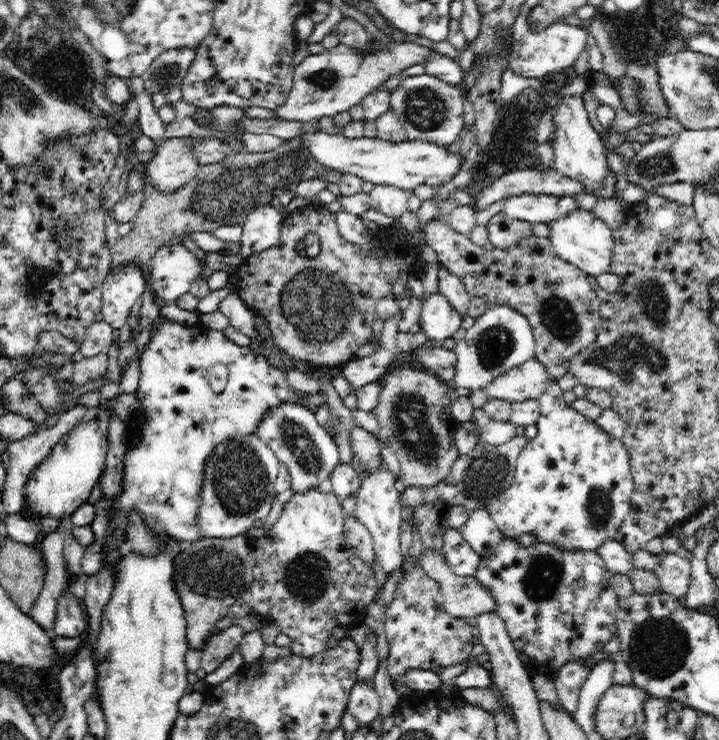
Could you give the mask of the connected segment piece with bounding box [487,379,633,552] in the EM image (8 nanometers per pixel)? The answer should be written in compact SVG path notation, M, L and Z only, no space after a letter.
M552 379L544 394L540 395L537 400L540 414L535 422L537 434L522 448L512 484L489 502L487 509L503 538L508 540L532 534L535 542L554 545L560 550L596 552L598 546L615 540L620 525L630 512L633 493L630 456L621 439L614 438L596 421L568 405L562 393L556 379Z

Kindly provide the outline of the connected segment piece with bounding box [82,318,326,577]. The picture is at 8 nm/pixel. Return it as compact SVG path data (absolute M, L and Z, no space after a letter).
M164 318L164 320L162 320L162 324L160 324L160 328L154 332L154 338L150 340L150 344L146 346L146 350L144 350L144 352L142 352L142 356L140 356L139 371L139 385L135 396L139 403L138 411L143 413L145 418L137 424L139 433L133 438L133 441L129 441L129 443L132 444L132 446L130 446L130 450L128 450L128 446L126 445L125 452L121 454L123 473L121 476L119 491L113 497L102 494L102 496L98 498L94 504L91 504L95 510L93 521L89 525L92 529L93 541L85 548L82 560L82 572L87 577L96 576L96 574L100 574L102 570L106 570L106 568L110 566L110 561L108 561L108 557L106 557L106 550L108 550L108 547L106 546L108 546L108 540L110 540L110 536L114 536L116 532L121 532L121 534L124 535L124 538L126 537L128 522L130 522L132 512L135 512L141 518L140 521L144 524L144 527L150 530L153 535L170 536L173 537L174 540L180 541L182 544L194 542L195 540L200 539L202 537L202 533L200 533L200 527L198 527L198 523L196 523L196 516L201 504L200 490L203 486L206 462L208 462L208 458L210 458L211 454L216 451L216 448L221 446L223 443L230 443L231 440L240 441L240 438L246 438L246 436L250 436L250 434L256 434L258 425L262 422L262 420L264 420L264 416L266 416L266 414L270 414L276 406L282 406L284 402L291 402L296 406L303 406L306 410L309 410L312 413L320 410L320 406L324 406L324 404L326 404L326 395L324 395L322 391L305 393L294 389L286 381L287 374L282 369L270 366L265 361L265 358L254 354L250 350L249 346L244 347L236 345L227 339L222 331L209 329L204 327L203 324L198 324L197 326L185 324L180 325Z

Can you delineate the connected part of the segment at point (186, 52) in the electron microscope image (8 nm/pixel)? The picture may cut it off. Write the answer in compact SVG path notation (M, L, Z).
M168 49L157 56L141 75L148 94L168 93L172 86L180 85L192 62L195 49Z

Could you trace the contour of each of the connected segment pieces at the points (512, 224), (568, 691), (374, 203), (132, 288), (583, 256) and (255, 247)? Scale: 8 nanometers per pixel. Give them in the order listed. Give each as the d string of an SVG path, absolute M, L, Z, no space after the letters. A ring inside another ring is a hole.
M504 212L490 216L486 222L489 243L495 248L507 250L533 235L533 224L509 218Z
M587 657L584 660L574 660L562 665L554 680L560 705L572 718L579 706L582 686L593 668Z
M375 185L369 194L370 207L390 218L398 218L409 211L410 193L390 185Z
M137 266L116 268L107 274L102 286L102 318L113 330L126 326L132 306L141 298L146 283Z
M580 210L548 225L551 229L549 240L558 257L579 267L588 277L610 273L615 246L613 229L597 218L593 212Z
M271 205L259 206L252 210L241 225L242 235L237 253L245 258L272 248L278 243L285 217Z

